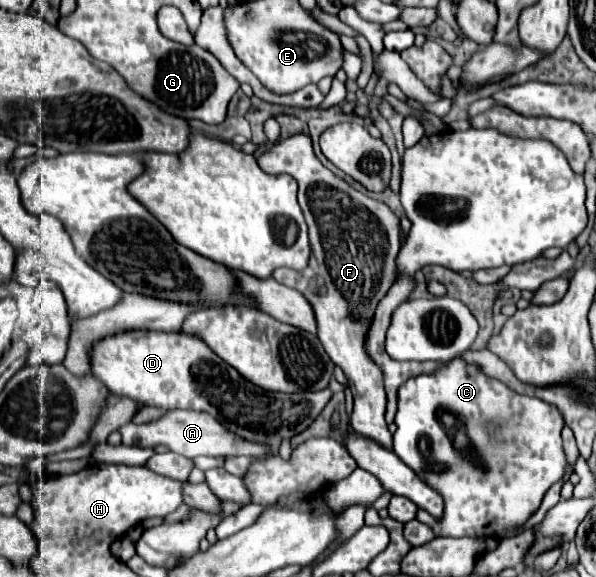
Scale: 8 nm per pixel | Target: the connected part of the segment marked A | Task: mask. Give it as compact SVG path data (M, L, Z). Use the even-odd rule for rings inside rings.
M172 410L166 416L162 416L156 422L150 424L126 424L120 428L122 434L122 444L124 446L140 446L140 448L154 448L158 444L168 446L172 452L186 456L186 458L196 458L196 456L262 456L262 454L276 454L272 448L262 448L262 444L246 444L246 440L238 440L232 432L226 432L214 416L208 412L194 412L194 410Z

